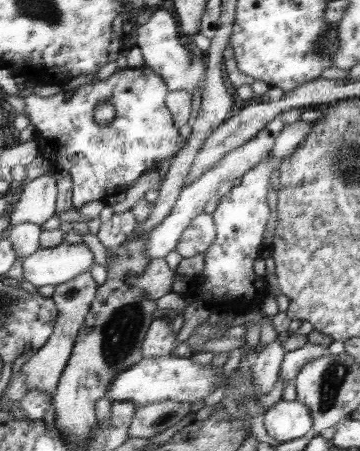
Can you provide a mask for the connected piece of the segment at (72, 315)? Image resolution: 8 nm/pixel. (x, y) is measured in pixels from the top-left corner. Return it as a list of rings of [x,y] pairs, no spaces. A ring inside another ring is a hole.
[[[85,272],[76,276],[72,281],[57,285],[51,298],[56,302],[59,310],[59,320],[56,322],[55,332],[49,337],[47,344],[43,345],[38,351],[22,364],[23,374],[27,374],[28,390],[44,390],[48,394],[54,394],[57,388],[61,373],[67,364],[72,353],[72,348],[77,338],[79,329],[85,320],[87,312],[90,311],[90,304],[96,297],[98,284]]]

